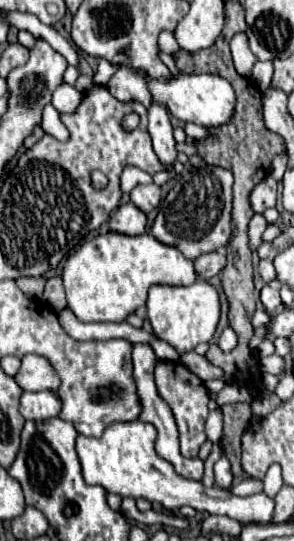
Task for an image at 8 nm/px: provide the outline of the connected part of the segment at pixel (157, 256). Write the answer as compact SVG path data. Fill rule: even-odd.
M108 231L80 245L76 253L72 253L62 271L62 281L66 289L68 307L72 313L84 323L106 323L106 321L124 321L128 313L134 313L140 305L146 303L146 293L150 285L192 285L198 281L198 273L192 259L186 259L176 247L168 247L160 243L154 235L120 235L116 231Z

